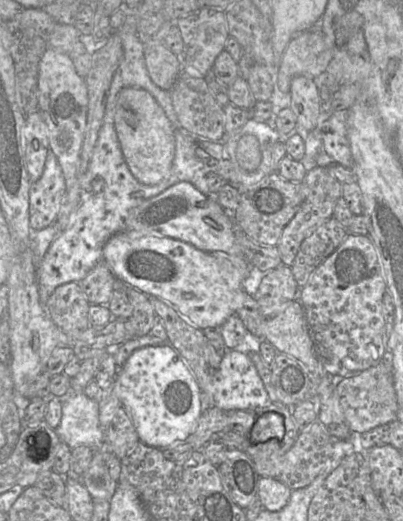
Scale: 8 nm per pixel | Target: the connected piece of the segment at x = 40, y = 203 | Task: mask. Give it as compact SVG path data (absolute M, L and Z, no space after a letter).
M49 149L42 176L29 189L29 222L32 231L54 224L66 194L66 181L55 154Z

